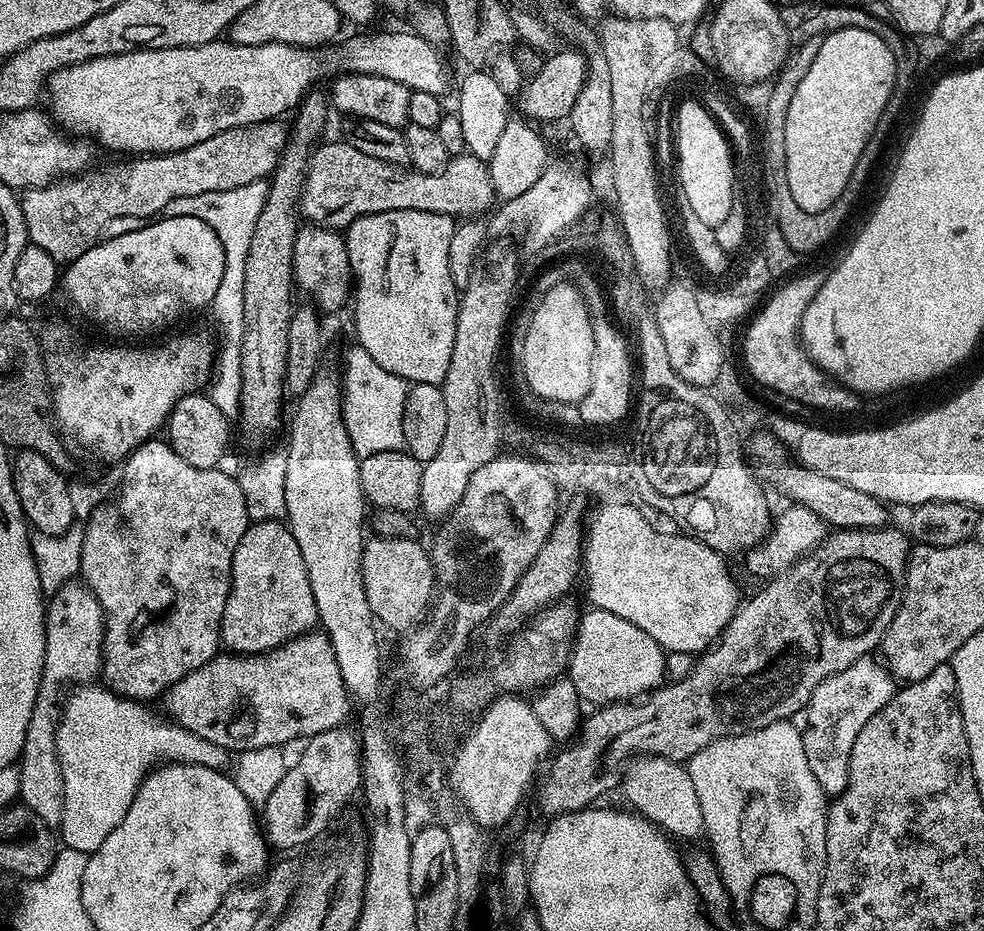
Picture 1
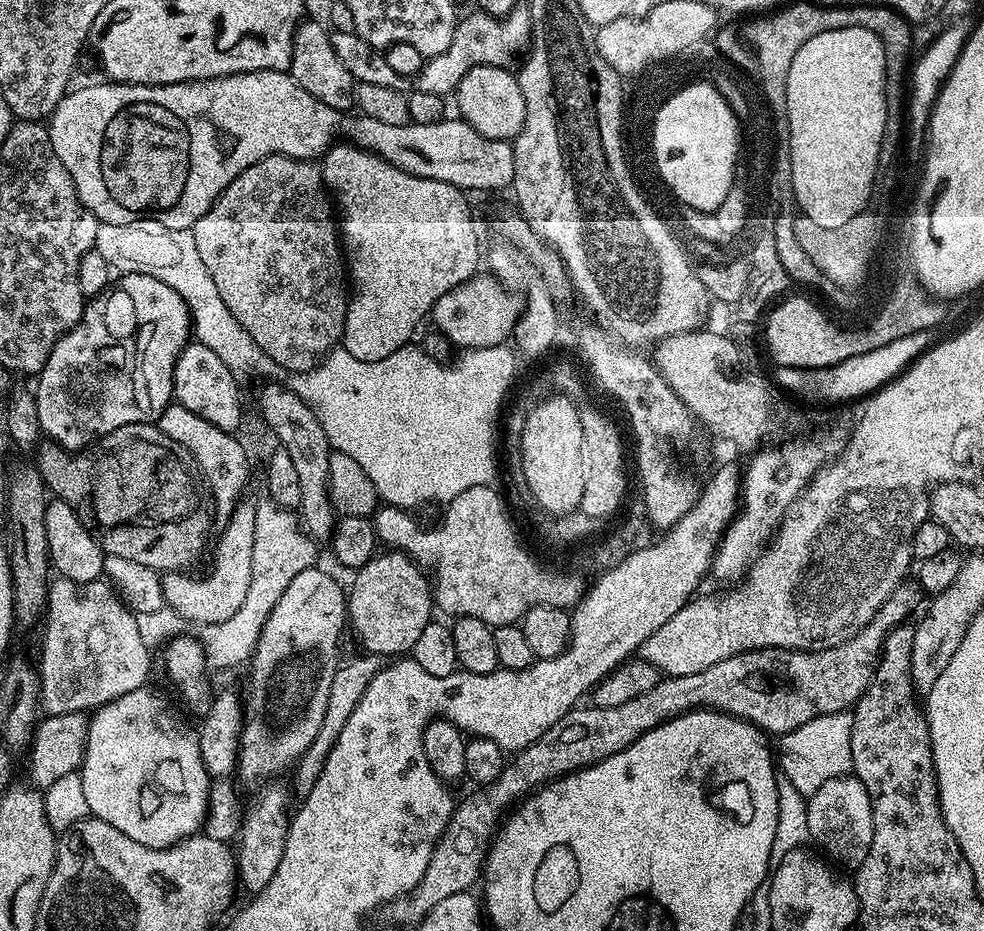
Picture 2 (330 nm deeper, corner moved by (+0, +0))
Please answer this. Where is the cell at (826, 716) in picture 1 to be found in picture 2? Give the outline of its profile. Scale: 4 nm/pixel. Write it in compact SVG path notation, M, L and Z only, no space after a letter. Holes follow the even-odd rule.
M845 774L830 778L830 782L822 782L816 793L807 797L808 834L830 856L837 865L859 867L869 853L870 843L874 838L874 818L870 806L870 794L866 794L866 786L854 774Z

